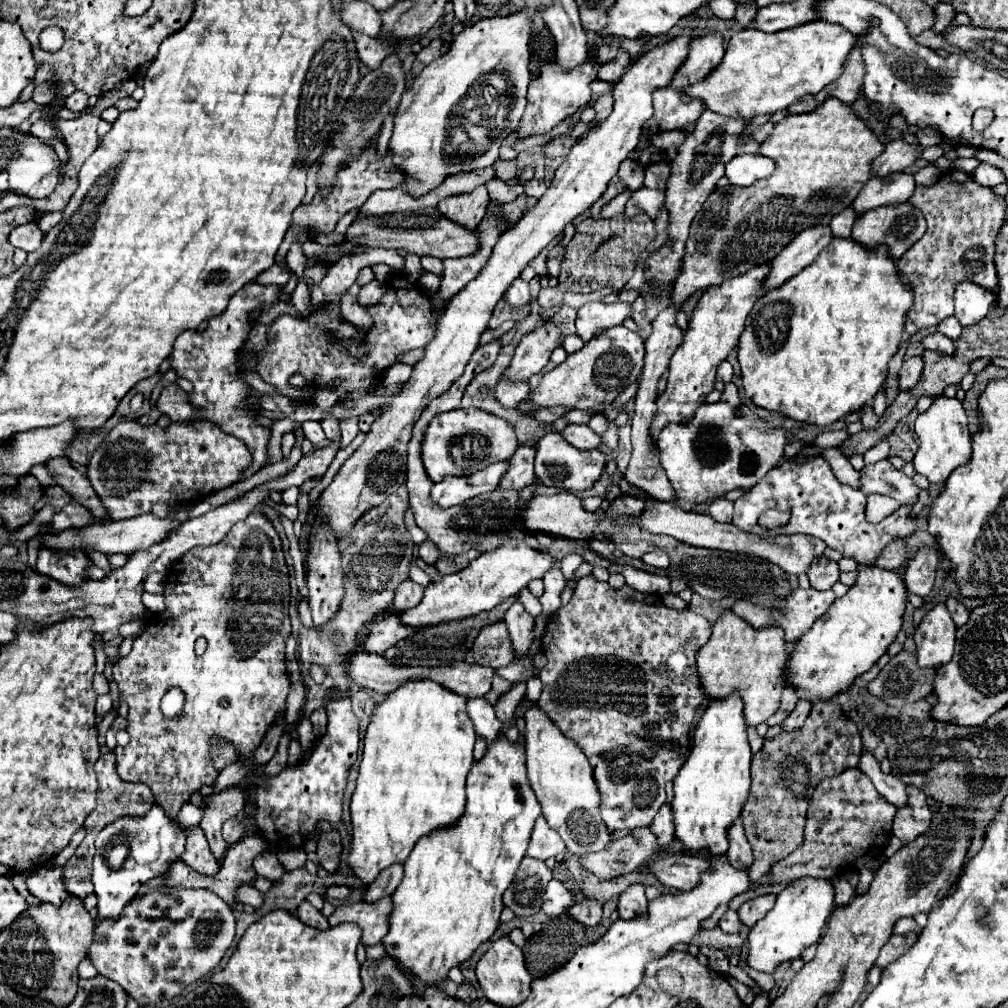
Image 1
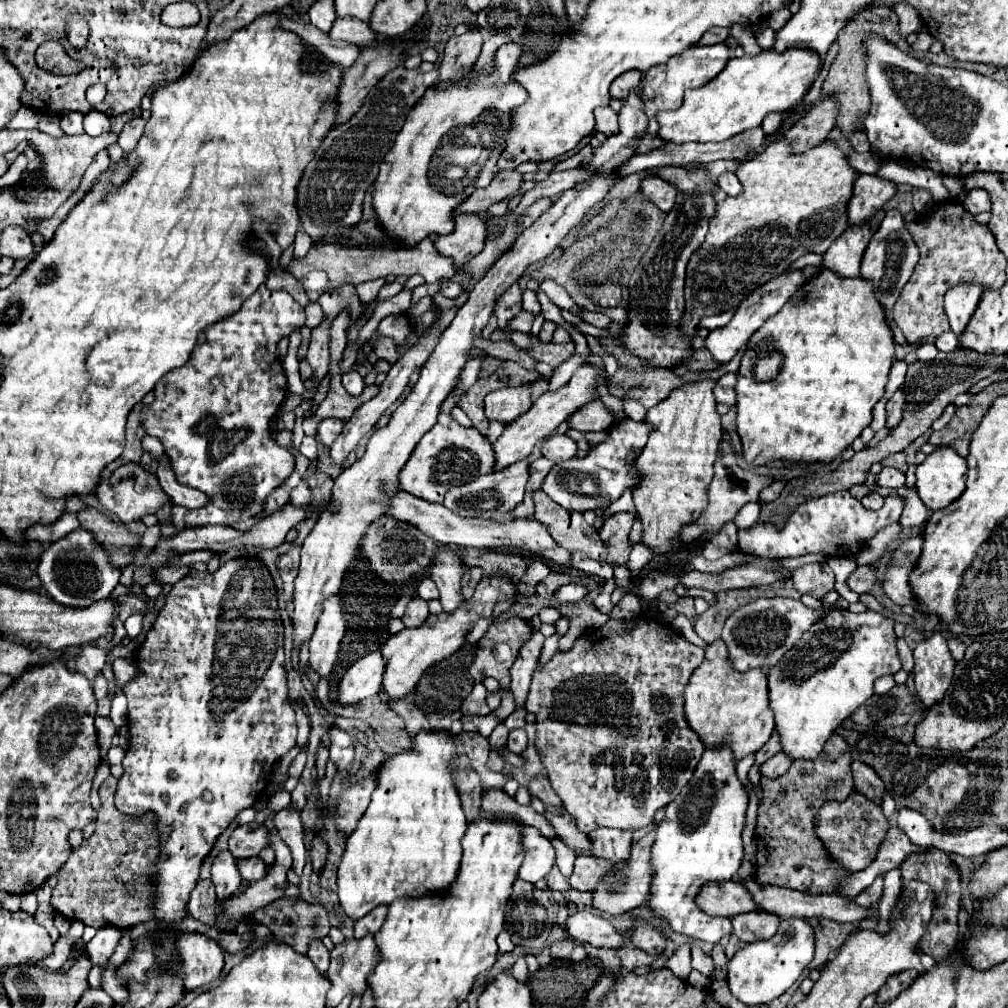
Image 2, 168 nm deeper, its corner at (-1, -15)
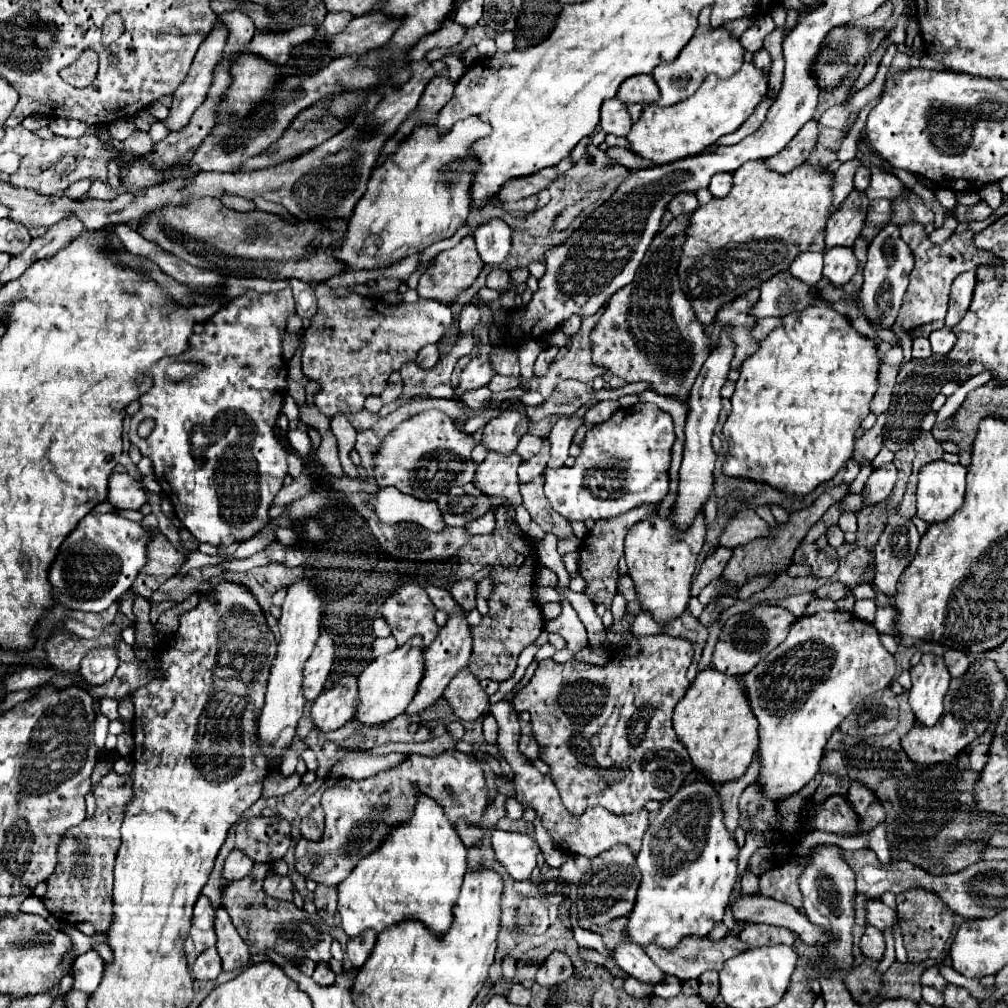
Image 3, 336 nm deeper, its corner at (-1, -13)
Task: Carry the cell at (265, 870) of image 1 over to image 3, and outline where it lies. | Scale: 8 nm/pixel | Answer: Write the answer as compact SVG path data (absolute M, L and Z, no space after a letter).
M233 849L225 861L225 869L223 869L223 877L227 881L239 881L243 877L247 877L253 869L253 861L249 857L245 857L245 853L241 853L239 849Z

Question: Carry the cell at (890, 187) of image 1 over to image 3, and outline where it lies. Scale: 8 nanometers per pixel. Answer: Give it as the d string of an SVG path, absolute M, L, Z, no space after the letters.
M833 247L825 251L823 259L823 277L835 285L845 285L859 271L859 261L851 247Z

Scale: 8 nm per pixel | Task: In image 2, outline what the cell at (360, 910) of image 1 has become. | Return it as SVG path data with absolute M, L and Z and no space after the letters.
M373 935L337 945L331 951L331 967L327 973L331 981L331 989L327 991L329 1007L337 1007L345 995L363 995L367 989L367 977L373 973L377 961L379 951Z

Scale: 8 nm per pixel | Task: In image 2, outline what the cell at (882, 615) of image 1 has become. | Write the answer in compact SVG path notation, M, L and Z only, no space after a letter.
M843 609L829 611L821 623L813 623L811 631L805 633L783 657L781 663L767 671L769 681L769 709L775 717L775 729L781 739L781 751L797 761L797 759L817 759L823 751L825 741L833 731L853 715L853 711L865 703L873 695L875 679L883 675L895 675L901 669L901 661L895 647L895 621L887 619L879 613L851 613Z

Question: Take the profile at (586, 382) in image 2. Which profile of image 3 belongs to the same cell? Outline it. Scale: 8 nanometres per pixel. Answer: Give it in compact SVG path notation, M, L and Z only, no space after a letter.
M517 451L503 455L503 453L487 453L485 461L477 465L477 475L473 479L475 487L479 487L483 493L493 497L493 503L499 505L503 501L511 501L513 505L521 505L521 495L519 495L519 479L517 479L517 467L521 465L521 455Z

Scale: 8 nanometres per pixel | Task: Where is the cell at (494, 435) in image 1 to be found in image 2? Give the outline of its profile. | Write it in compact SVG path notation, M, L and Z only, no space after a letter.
M445 399L445 403L441 405L441 415L437 417L437 427L433 427L429 435L421 437L413 455L409 457L409 463L405 463L399 475L401 489L431 503L443 503L443 497L449 491L449 487L465 485L481 475L493 473L495 453L489 441L475 427L469 427L469 429L461 427L449 415L453 407L455 403L451 403L451 399Z

